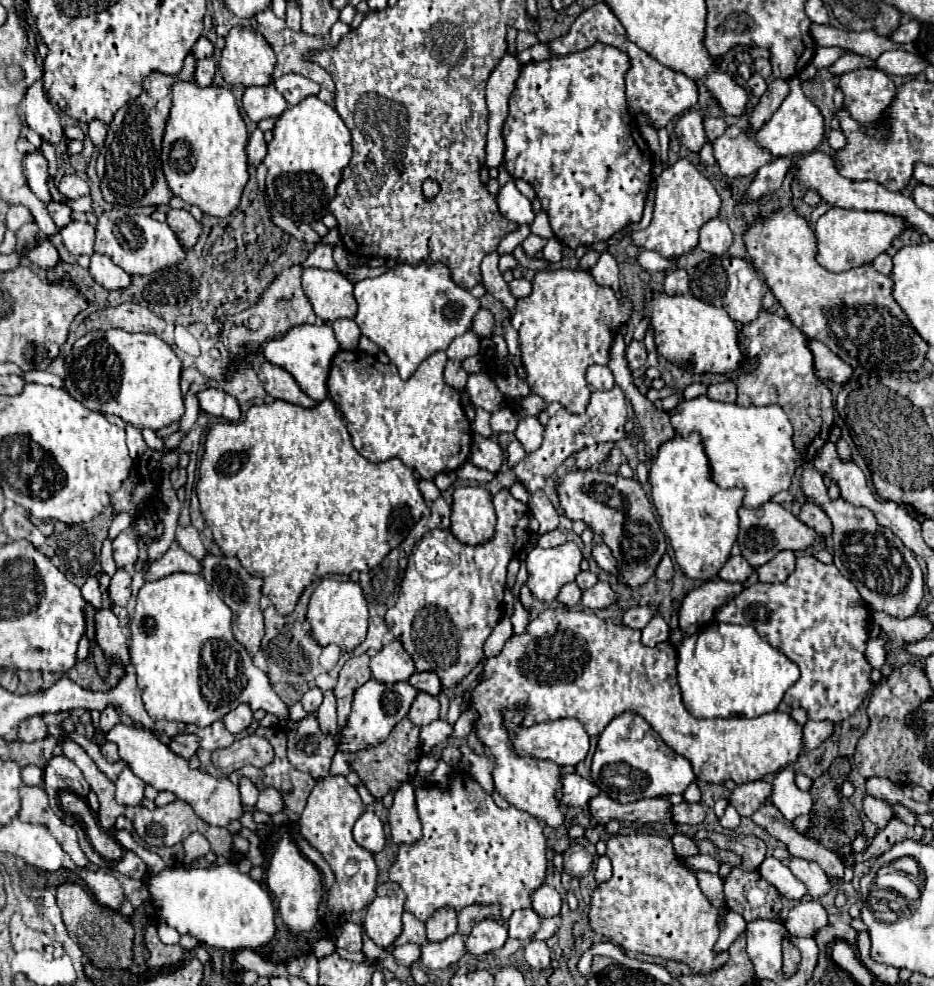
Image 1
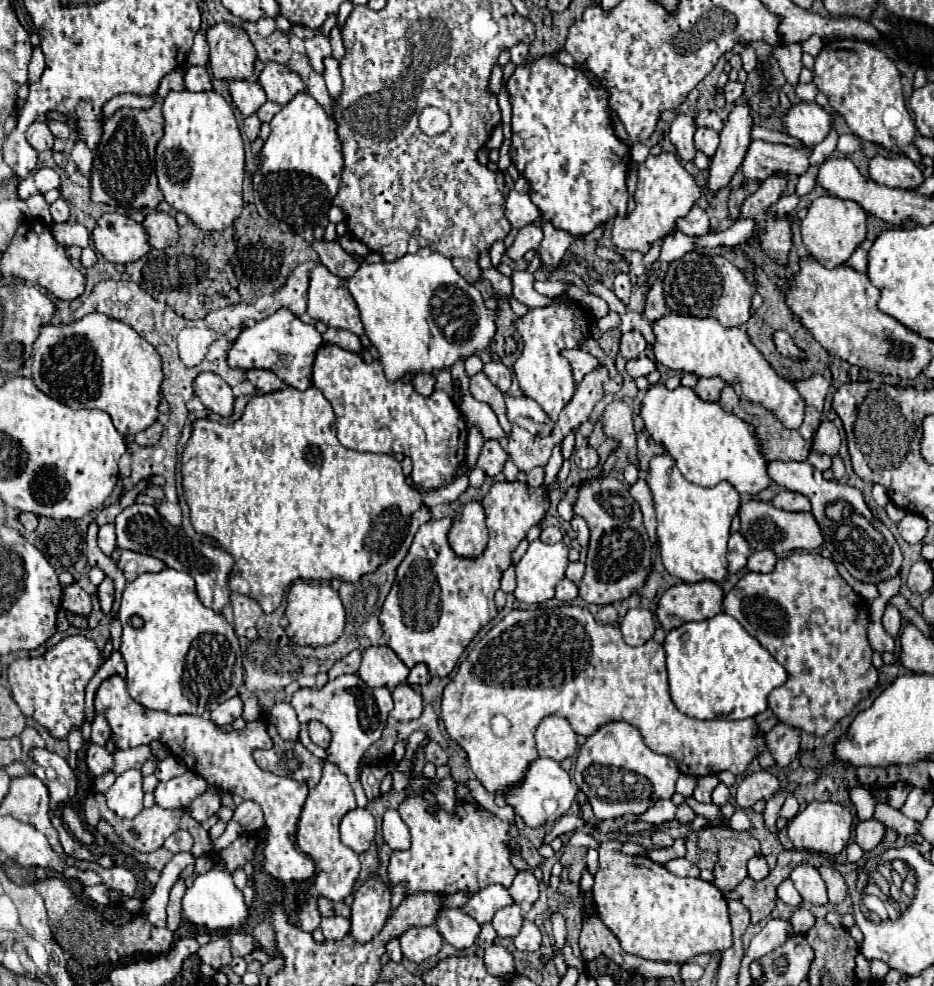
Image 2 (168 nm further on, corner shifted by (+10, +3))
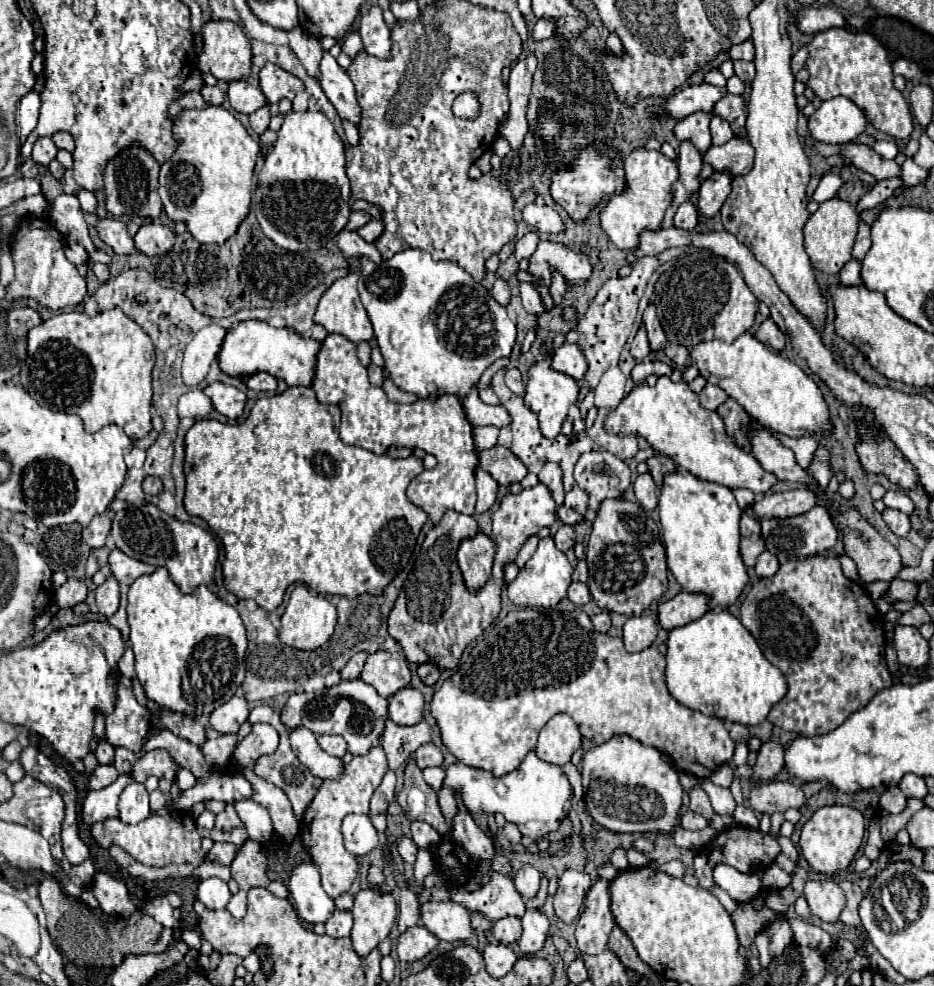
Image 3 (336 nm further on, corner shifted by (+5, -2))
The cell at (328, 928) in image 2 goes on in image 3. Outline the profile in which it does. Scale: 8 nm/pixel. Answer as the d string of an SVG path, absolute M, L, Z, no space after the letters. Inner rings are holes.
M335 909L335 913L333 913L333 915L329 917L329 921L325 923L327 935L331 935L331 937L349 937L349 933L351 933L351 923L353 923L351 911L337 911L337 909Z

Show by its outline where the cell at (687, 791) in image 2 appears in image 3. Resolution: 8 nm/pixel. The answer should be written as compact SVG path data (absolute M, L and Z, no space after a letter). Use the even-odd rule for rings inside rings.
M703 781L701 783L701 789L709 795L715 813L719 813L719 815L733 815L735 801L733 801L733 795L731 795L729 789L719 787L719 785L711 783L711 781Z

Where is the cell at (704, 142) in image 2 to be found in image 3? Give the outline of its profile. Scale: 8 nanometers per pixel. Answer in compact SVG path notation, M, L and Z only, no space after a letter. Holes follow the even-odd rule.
M693 113L689 117L685 117L681 123L677 123L675 127L675 135L679 141L689 139L699 153L709 151L709 147L713 145L711 141L711 131L709 131L709 115L707 113Z

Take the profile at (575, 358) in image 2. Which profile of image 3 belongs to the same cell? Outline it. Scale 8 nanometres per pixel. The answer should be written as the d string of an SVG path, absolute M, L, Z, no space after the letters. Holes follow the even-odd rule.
M563 343L561 347L555 349L553 353L553 369L571 375L573 379L581 381L589 369L589 363L583 355L583 351L577 345L571 343Z

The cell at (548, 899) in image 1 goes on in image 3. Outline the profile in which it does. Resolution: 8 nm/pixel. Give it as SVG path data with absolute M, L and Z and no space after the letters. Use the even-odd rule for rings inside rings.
M523 865L517 873L515 873L515 887L517 891L525 897L525 899L531 899L537 895L539 891L539 881L541 881L541 873L531 867L531 865Z

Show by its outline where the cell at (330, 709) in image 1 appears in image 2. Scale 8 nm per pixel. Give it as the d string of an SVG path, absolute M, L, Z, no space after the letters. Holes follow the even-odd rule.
M310 722L308 724L308 734L310 734L310 740L320 746L320 748L328 748L330 746L330 730L320 724L320 722Z

